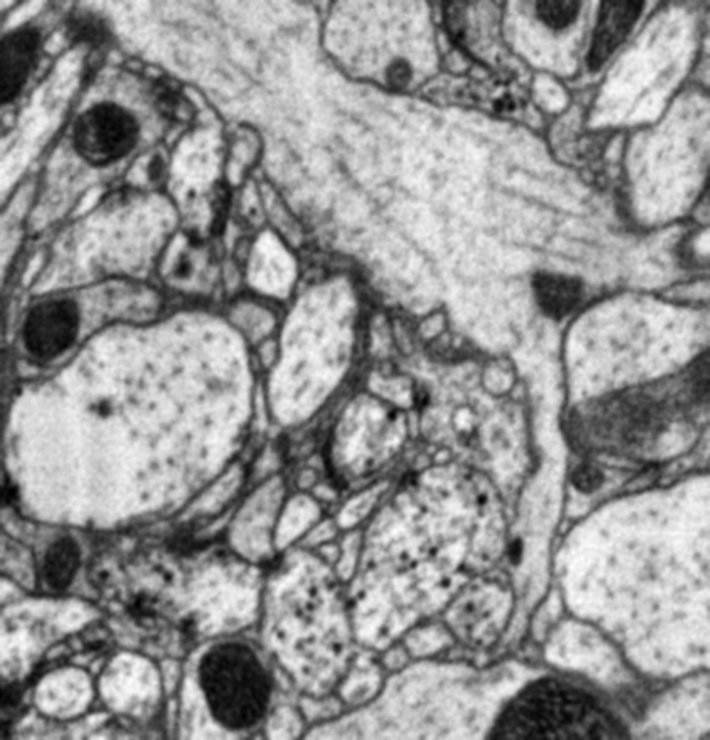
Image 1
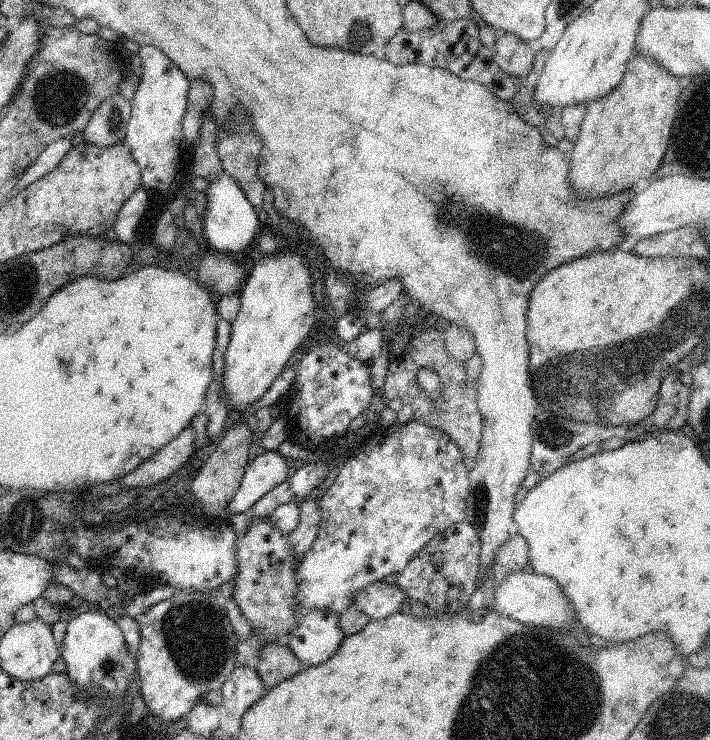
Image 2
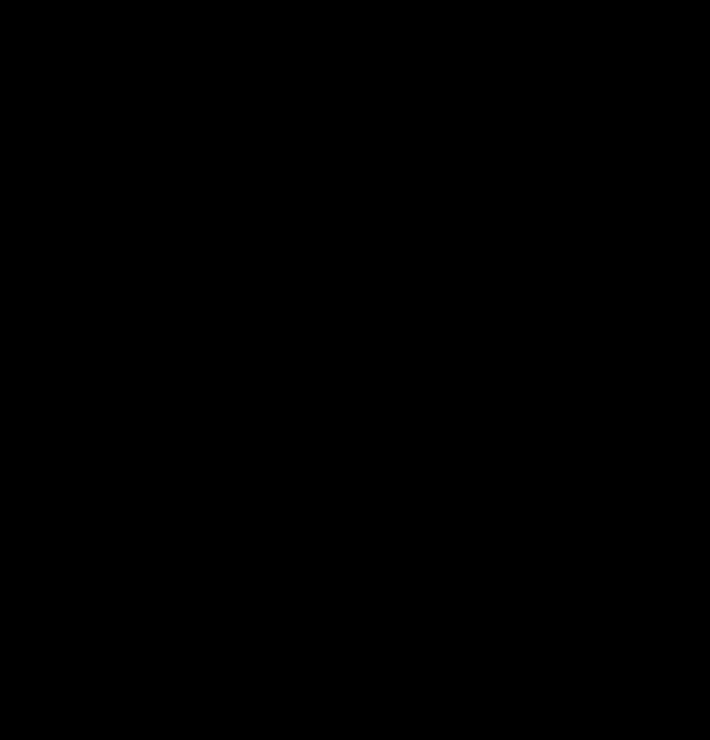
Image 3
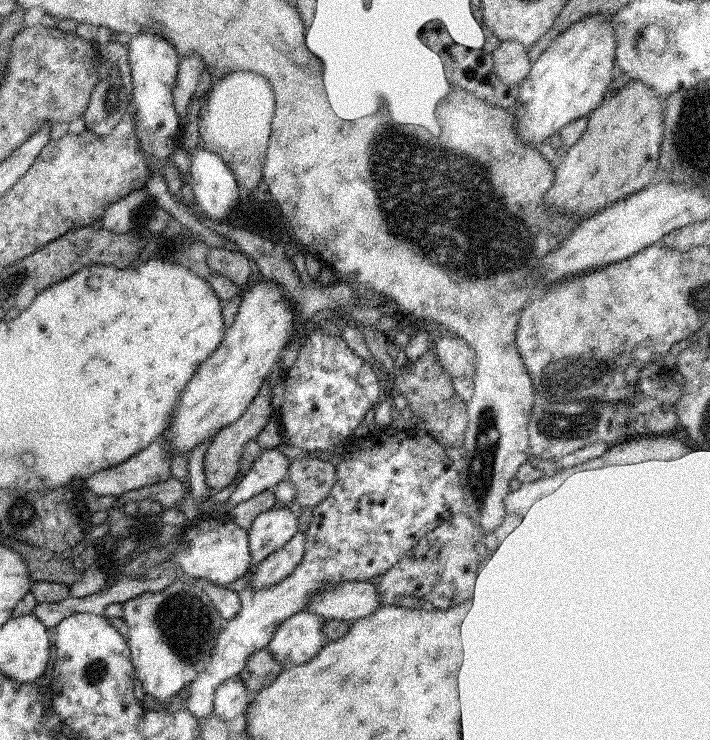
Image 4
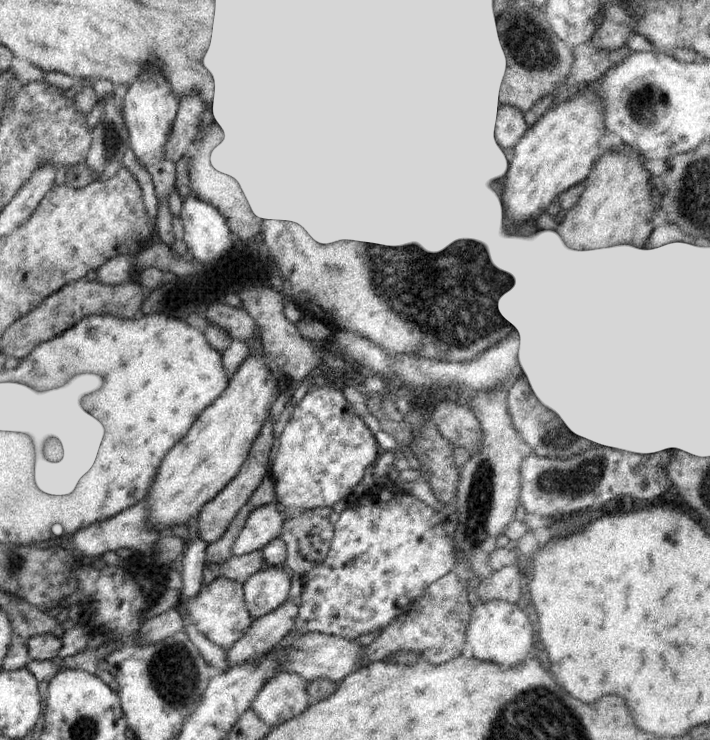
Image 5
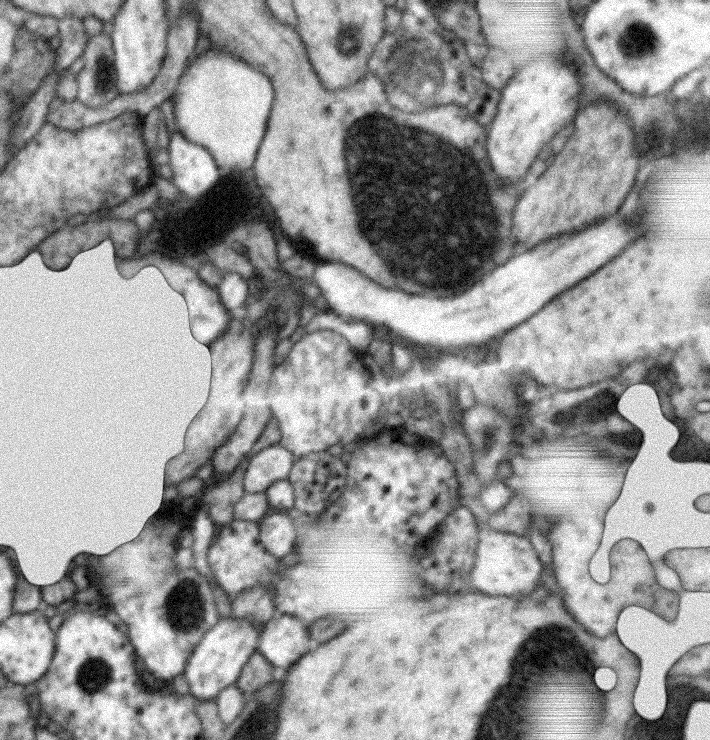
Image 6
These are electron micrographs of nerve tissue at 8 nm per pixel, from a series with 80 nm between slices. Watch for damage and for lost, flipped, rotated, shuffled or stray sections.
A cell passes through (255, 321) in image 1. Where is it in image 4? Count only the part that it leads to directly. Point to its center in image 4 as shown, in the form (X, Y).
(236, 266)

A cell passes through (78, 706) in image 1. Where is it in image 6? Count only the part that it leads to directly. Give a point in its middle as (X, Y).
(24, 644)

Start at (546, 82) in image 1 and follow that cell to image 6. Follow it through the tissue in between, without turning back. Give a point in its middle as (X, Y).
(497, 69)

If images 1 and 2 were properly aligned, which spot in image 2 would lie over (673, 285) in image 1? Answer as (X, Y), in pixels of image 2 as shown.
(637, 243)

